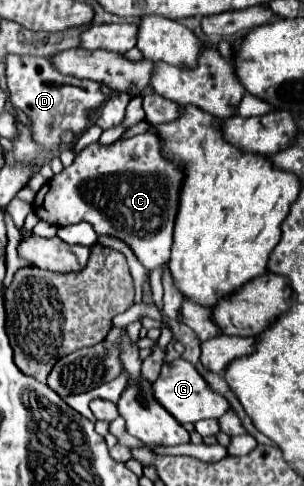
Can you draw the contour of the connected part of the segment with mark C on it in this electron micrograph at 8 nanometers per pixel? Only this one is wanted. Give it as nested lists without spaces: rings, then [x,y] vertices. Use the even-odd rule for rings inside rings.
[[[146,131],[142,135],[134,135],[130,139],[122,139],[110,145],[90,143],[82,149],[74,163],[66,167],[60,175],[54,175],[34,197],[32,209],[34,213],[54,225],[74,225],[86,221],[94,227],[98,235],[110,235],[124,241],[136,259],[148,269],[154,271],[168,263],[170,247],[172,247],[172,231],[174,219],[178,215],[178,191],[182,191],[182,171],[170,163],[170,159],[162,159],[162,139],[156,131]]]

